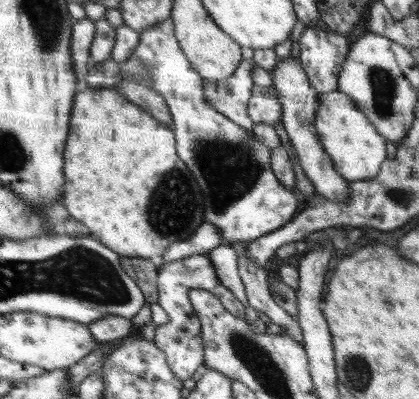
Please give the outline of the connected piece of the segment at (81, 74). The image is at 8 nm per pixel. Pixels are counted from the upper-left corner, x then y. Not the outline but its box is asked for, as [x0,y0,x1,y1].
[71,19,96,91]

